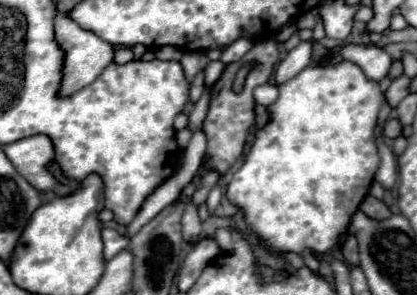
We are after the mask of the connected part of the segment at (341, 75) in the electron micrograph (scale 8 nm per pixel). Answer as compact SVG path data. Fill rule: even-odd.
M341 62L337 66L307 66L277 88L279 98L269 106L271 122L263 130L257 130L251 152L227 184L227 198L245 210L247 224L269 244L269 248L297 254L309 248L317 254L327 254L337 248L341 234L347 232L351 216L365 198L379 166L373 128L383 94L379 84L367 80L363 70L353 62Z

